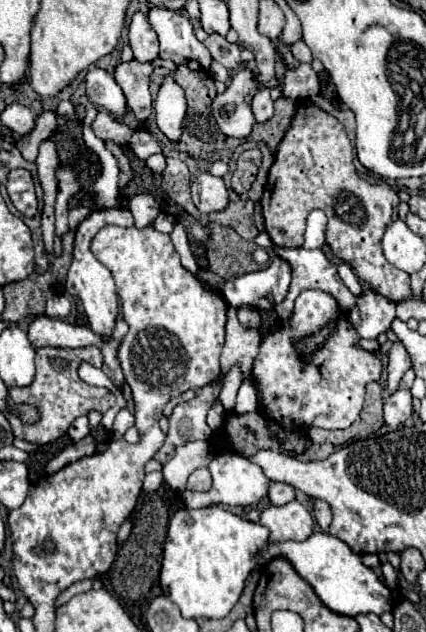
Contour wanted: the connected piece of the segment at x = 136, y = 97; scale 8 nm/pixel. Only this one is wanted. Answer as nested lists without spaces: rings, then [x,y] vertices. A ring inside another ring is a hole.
[[[155,59],[155,63],[119,63],[115,69],[115,81],[125,93],[127,107],[133,111],[139,123],[145,123],[151,115],[151,95],[149,95],[149,75],[155,67],[169,67],[171,71],[177,69],[175,63],[165,59]]]

